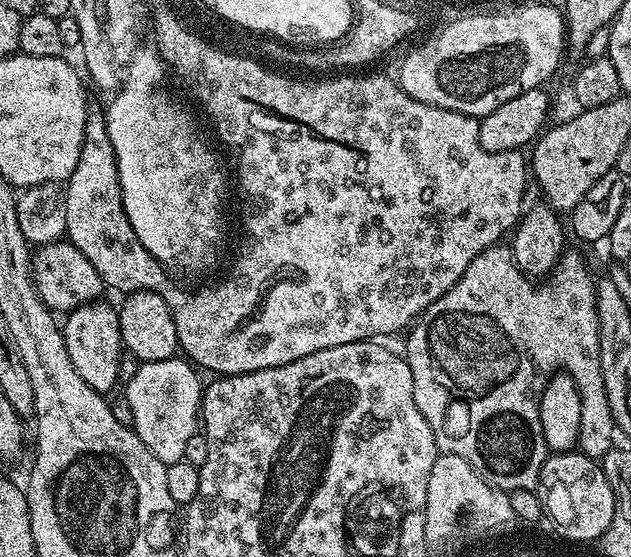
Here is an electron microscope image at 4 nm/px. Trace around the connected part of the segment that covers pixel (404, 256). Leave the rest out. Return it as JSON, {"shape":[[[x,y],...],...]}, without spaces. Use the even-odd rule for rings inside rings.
{"shape":[[[161,16],[158,32],[161,33],[162,51],[170,58],[171,63],[176,64],[194,82],[194,88],[202,100],[205,100],[206,114],[214,115],[219,132],[225,136],[222,144],[234,151],[234,160],[238,163],[238,192],[242,195],[242,245],[238,248],[238,257],[235,258],[230,273],[215,288],[198,288],[195,292],[189,292],[177,284],[179,281],[156,258],[152,258],[152,254],[148,254],[144,246],[140,246],[140,238],[136,238],[136,230],[132,230],[124,214],[116,158],[112,142],[106,133],[105,119],[101,115],[91,115],[87,119],[86,141],[80,150],[80,162],[76,162],[76,170],[64,184],[67,210],[64,236],[76,246],[76,250],[80,250],[80,254],[84,254],[84,258],[88,258],[88,262],[92,262],[92,266],[96,266],[96,274],[100,274],[107,289],[115,288],[121,294],[141,291],[160,294],[160,298],[168,302],[168,310],[172,310],[181,355],[199,369],[207,368],[214,372],[210,374],[218,376],[239,376],[245,372],[296,362],[308,354],[316,354],[316,350],[328,350],[332,346],[344,346],[357,340],[386,338],[382,336],[390,336],[401,328],[409,329],[425,308],[432,306],[432,302],[436,302],[445,292],[452,290],[452,286],[456,286],[464,270],[468,270],[468,262],[472,262],[476,254],[499,243],[503,239],[502,235],[506,231],[507,235],[521,220],[524,211],[522,199],[526,196],[526,176],[528,180],[527,157],[525,160],[521,151],[484,150],[484,146],[480,146],[478,120],[475,117],[420,102],[409,96],[398,85],[397,79],[386,74],[369,75],[364,80],[340,80],[334,84],[289,84],[277,76],[267,75],[262,68],[255,67],[255,64],[231,59],[230,56],[224,56],[206,44],[199,43],[194,36],[183,32],[172,16]]]}

